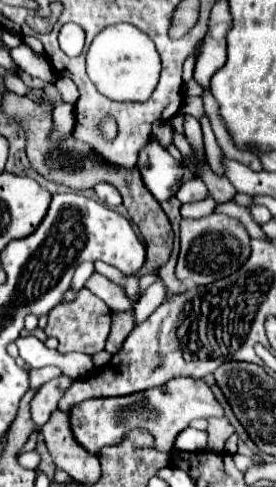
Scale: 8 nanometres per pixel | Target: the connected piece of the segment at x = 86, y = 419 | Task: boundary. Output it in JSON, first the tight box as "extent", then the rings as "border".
{"extent":[71,378,223,454],"border":[[[173,378],[163,388],[137,392],[119,398],[95,398],[85,400],[71,408],[71,428],[77,442],[89,452],[97,454],[107,444],[119,444],[123,436],[133,428],[147,428],[155,438],[155,448],[169,452],[175,436],[189,426],[195,418],[217,418],[223,416],[223,408],[215,400],[213,392],[203,380],[195,378]]]}

